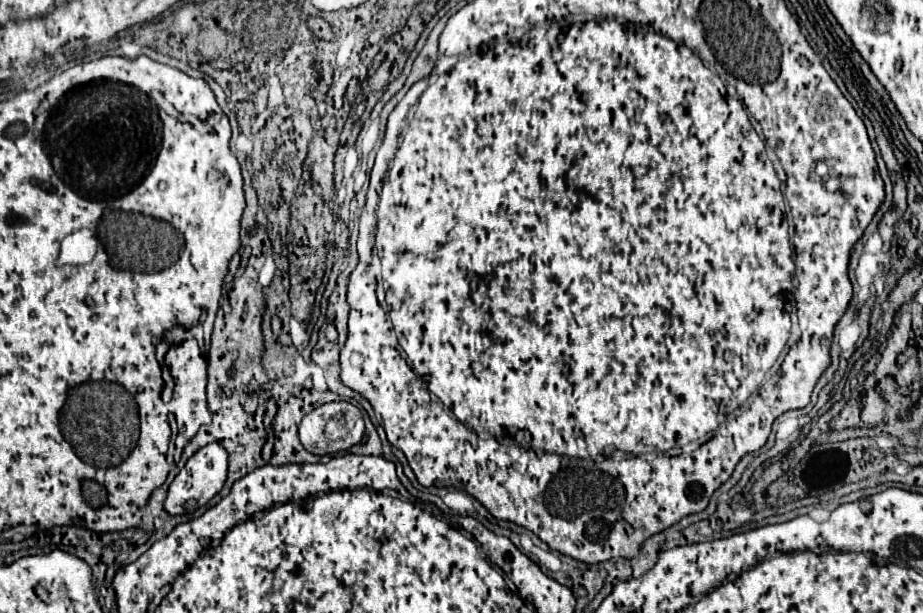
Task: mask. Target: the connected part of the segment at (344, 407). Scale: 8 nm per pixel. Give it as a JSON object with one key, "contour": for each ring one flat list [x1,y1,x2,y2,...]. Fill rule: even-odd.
{"contour":[[329,402,323,404,319,408,315,408,313,412,309,412,301,424,299,424,299,440,303,444,303,448,311,454,317,456,325,456,325,454,337,454,337,452,345,452,351,446,361,442,361,436,365,432,365,424,363,424,363,416,359,412,359,408,355,408,349,402]]}

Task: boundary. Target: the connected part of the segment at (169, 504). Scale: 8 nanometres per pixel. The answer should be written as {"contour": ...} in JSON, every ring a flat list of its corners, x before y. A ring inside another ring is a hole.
{"contour":[[207,444,199,452,195,452,185,468,177,474,177,478,169,486,169,494,165,500,165,510,169,514,183,514,183,504,187,500,195,500,199,506,205,506,225,484,227,480,227,468,229,468,229,454,219,444]]}

